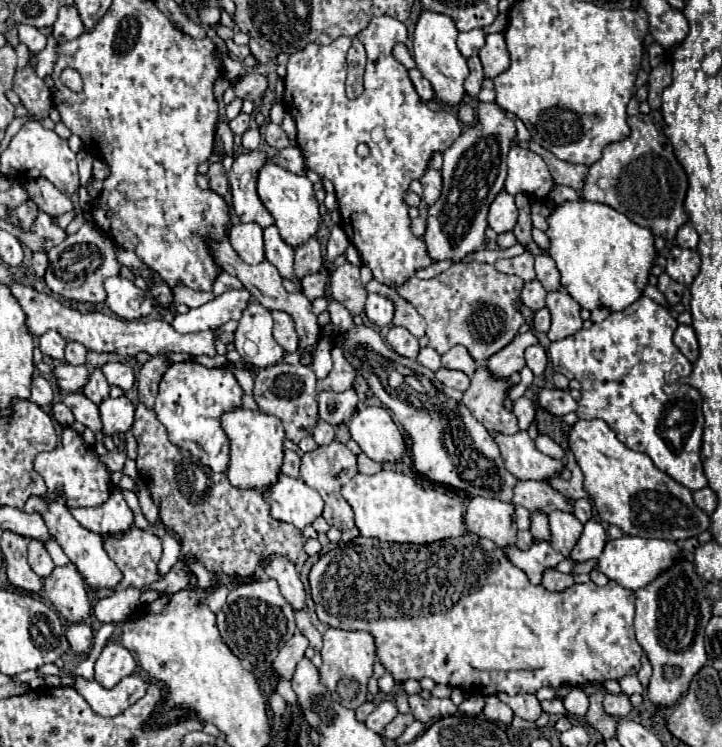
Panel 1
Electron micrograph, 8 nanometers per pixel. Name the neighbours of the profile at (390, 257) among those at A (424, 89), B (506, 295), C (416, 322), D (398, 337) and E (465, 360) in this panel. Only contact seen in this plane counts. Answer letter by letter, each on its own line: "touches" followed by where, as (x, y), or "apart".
A: touches (414, 87)
B: touches (404, 282)
C: touches (384, 283)
D: apart
E: apart

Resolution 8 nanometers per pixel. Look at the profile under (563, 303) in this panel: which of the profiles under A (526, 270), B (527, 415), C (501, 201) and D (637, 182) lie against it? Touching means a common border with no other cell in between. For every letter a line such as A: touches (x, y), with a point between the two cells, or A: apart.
A: apart
B: apart
C: apart
D: apart

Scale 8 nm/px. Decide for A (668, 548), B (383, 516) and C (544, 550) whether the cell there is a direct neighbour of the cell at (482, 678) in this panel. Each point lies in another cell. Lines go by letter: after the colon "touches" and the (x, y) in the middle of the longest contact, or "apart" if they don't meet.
A: touches (622, 585)
B: touches (410, 542)
C: touches (518, 567)

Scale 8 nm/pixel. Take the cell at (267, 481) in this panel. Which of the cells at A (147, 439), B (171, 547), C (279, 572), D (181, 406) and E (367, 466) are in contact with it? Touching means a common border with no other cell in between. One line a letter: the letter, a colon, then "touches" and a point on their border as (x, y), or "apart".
A: touches (242, 488)
B: apart
C: apart
D: touches (227, 436)
E: apart

